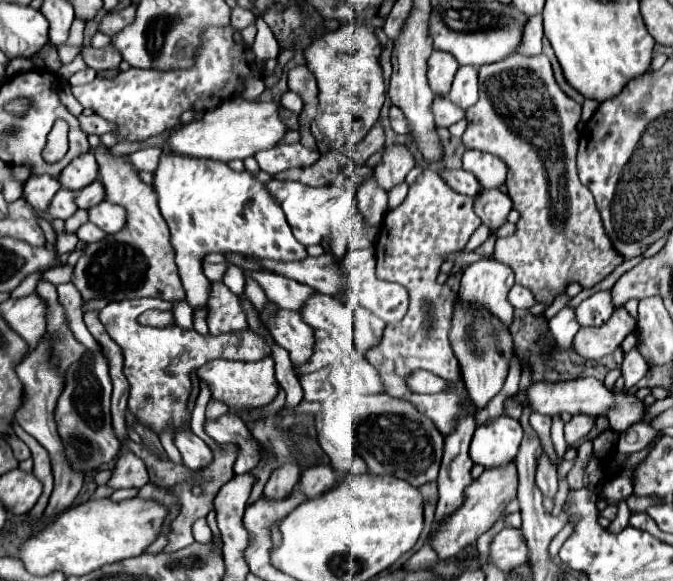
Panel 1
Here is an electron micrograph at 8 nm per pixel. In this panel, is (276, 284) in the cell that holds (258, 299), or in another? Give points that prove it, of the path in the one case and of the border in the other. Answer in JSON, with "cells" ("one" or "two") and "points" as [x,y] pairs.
{"cells":"two","points":[[244,275],[249,275],[250,279],[254,279],[254,281],[258,283],[258,287],[261,287],[262,291],[265,291],[268,301]]}

